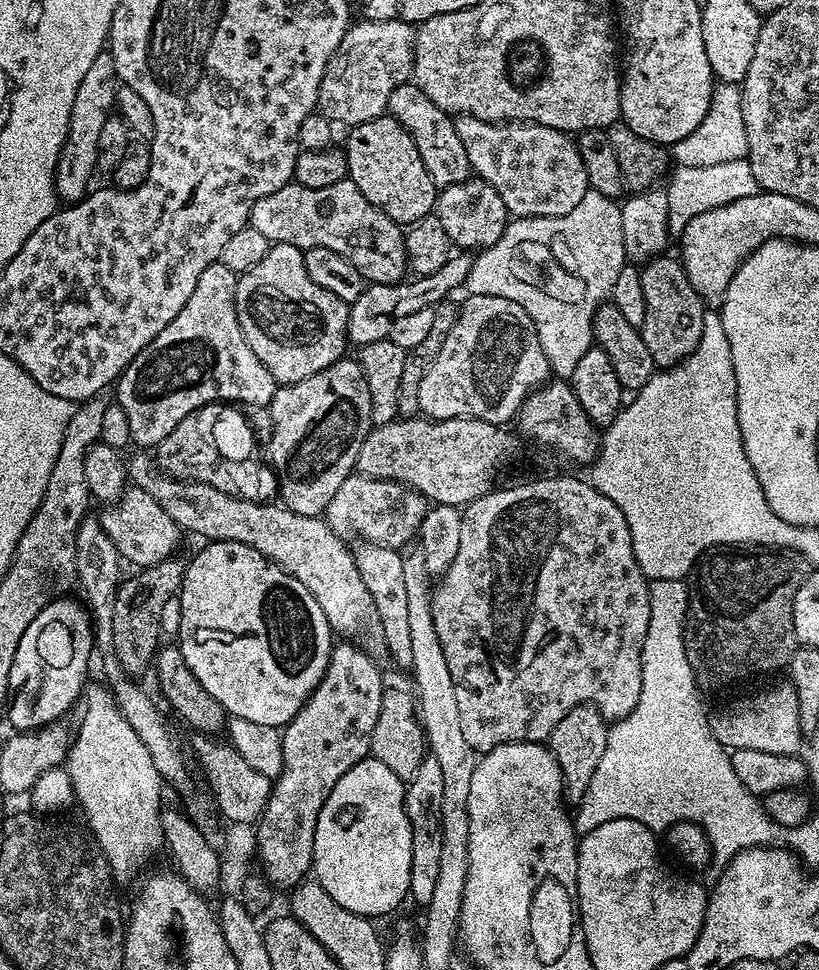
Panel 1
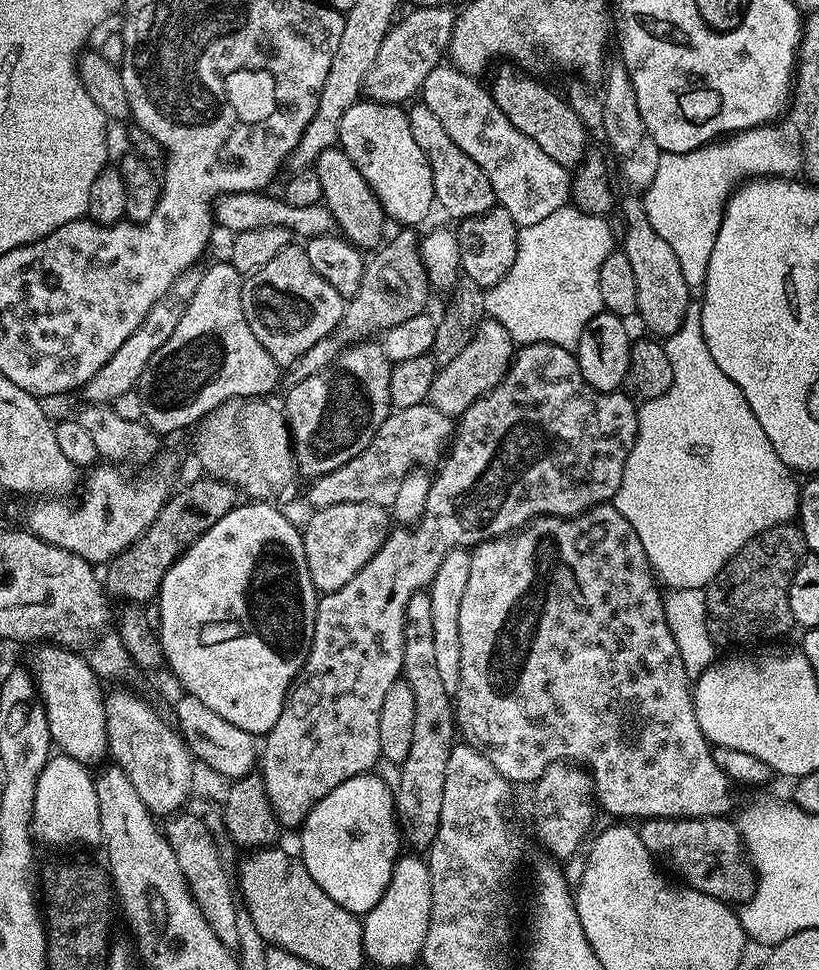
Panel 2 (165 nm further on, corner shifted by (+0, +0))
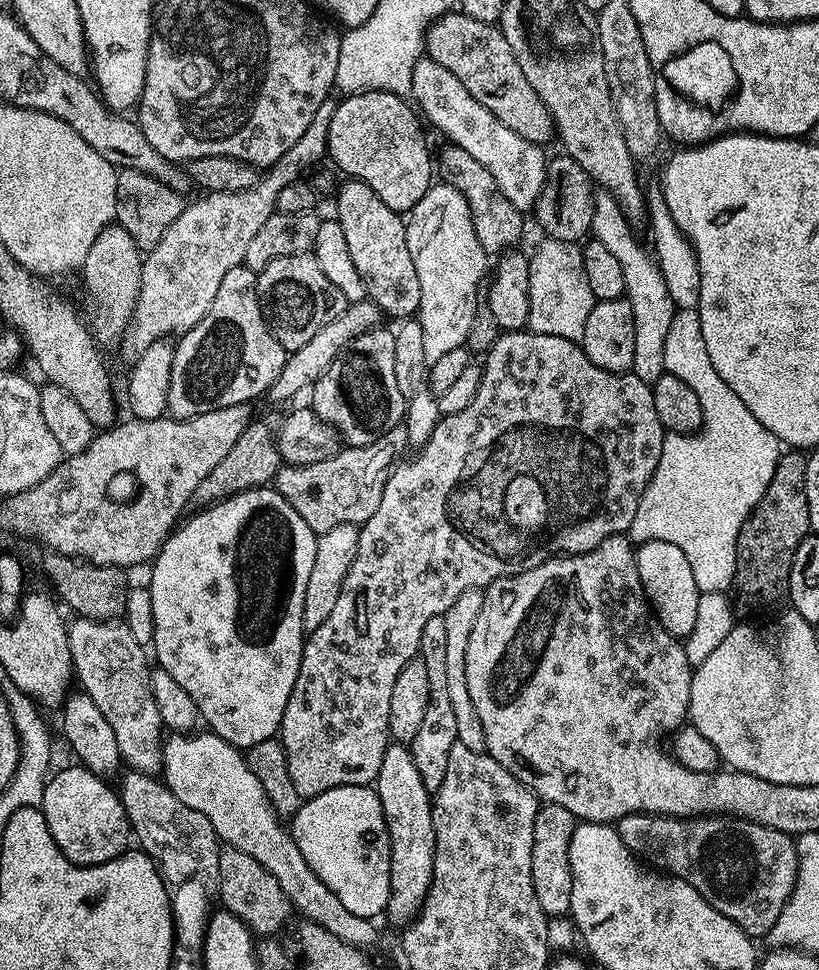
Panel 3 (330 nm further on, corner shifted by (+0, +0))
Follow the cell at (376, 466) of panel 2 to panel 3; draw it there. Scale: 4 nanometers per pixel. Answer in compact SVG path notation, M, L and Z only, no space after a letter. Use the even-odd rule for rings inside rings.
M397 426L366 446L341 447L322 462L281 467L276 474L274 487L278 494L282 494L282 498L286 498L286 502L290 502L290 506L294 506L294 510L298 510L298 518L302 518L302 522L306 522L312 532L319 534L343 524L359 526L368 521L374 510L378 510L384 481L397 463L396 455L407 444L407 427Z

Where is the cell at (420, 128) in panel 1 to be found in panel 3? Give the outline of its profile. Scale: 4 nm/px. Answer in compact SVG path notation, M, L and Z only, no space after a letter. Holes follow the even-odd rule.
M448 142L445 148L438 152L438 176L443 183L449 184L458 194L465 199L469 207L469 216L473 222L474 234L478 236L478 242L482 242L485 252L500 254L511 249L520 240L524 232L524 220L522 212L516 209L506 200L506 197L494 182L494 177L482 162L478 162L462 146Z

